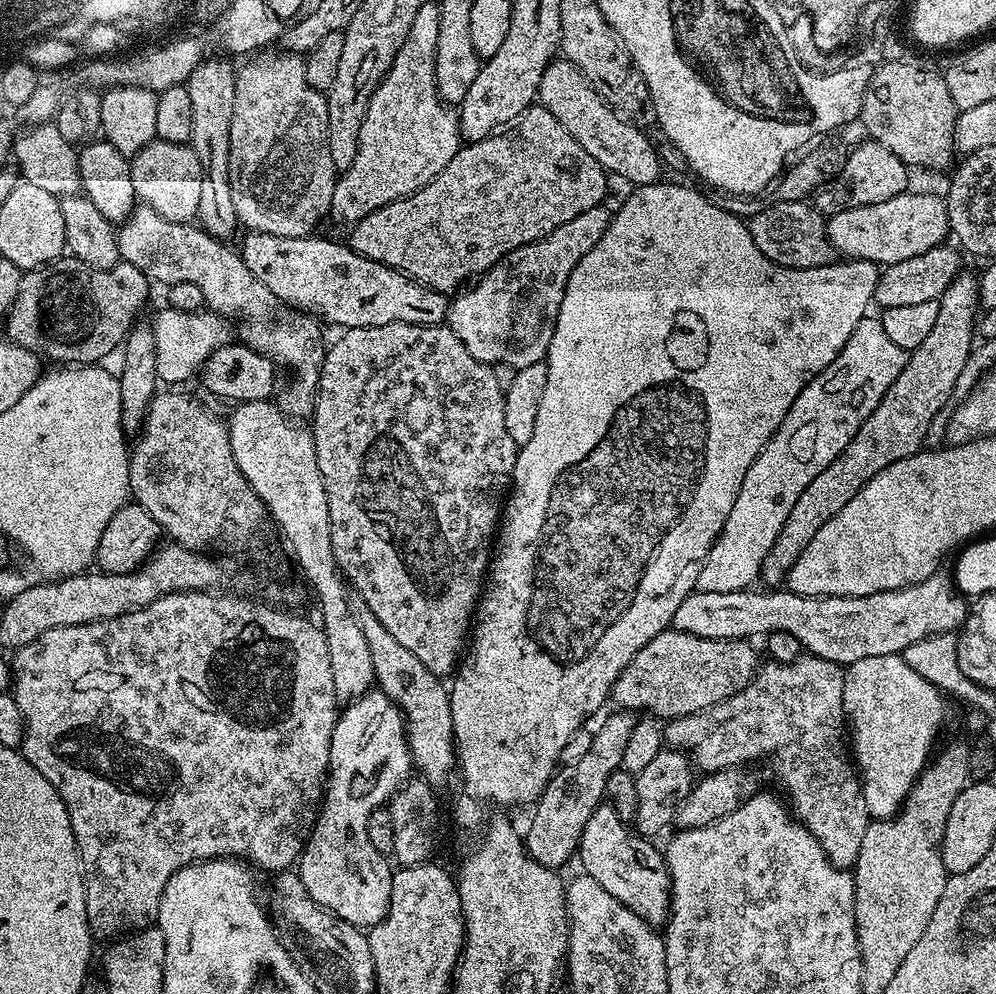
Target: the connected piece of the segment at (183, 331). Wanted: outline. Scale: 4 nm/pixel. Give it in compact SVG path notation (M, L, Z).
M161 307L162 310L153 320L150 327L154 334L154 350L156 351L156 375L168 386L184 386L192 375L199 373L204 364L214 354L214 350L229 343L229 321L217 316L211 310L183 312L177 308Z

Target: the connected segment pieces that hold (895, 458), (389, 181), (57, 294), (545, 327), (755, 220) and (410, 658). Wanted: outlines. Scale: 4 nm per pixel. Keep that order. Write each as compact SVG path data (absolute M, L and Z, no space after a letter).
M975 275L957 276L950 286L941 294L938 318L934 321L934 327L930 329L929 336L908 353L906 366L902 366L902 374L894 378L890 390L878 402L876 409L862 422L858 434L850 438L846 450L802 490L802 498L794 502L794 510L782 522L782 530L778 538L774 538L774 546L766 554L766 558L760 567L760 580L768 583L768 586L780 586L787 581L794 562L798 562L798 554L810 546L810 538L874 478L886 466L894 466L894 462L902 462L902 458L910 458L915 452L925 447L924 439L936 420L936 415L949 407L948 399L952 392L957 391L956 383L966 366L966 362L972 357L974 341L972 331L976 328L976 308L980 303L980 281Z
M435 3L422 5L406 42L368 103L358 154L334 186L333 217L355 222L391 200L414 194L430 183L462 147L457 109L444 103L436 85L439 17Z
M61 258L51 266L25 271L18 282L18 294L8 307L7 339L36 353L45 361L57 360L60 366L96 366L124 343L126 330L137 323L140 311L148 300L150 281L138 266L119 262L110 269L88 268L87 265Z
M601 206L586 210L586 214L570 218L570 222L558 226L558 230L550 230L550 234L542 238L526 246L518 246L518 250L506 254L490 271L485 272L476 283L464 290L469 292L461 291L461 296L451 301L447 323L458 334L458 338L462 338L474 358L489 366L509 364L509 369L515 370L539 364L547 357L550 338L554 338L554 326L558 322L558 310L562 310L566 284L574 266L578 266L581 258L594 250L598 238L602 238L608 228L610 212L606 209L607 207Z
M808 200L769 203L764 211L753 214L747 225L758 250L776 264L787 268L817 268L833 263L834 249L828 240L826 217Z
M357 599L351 607L370 646L375 683L379 691L386 693L404 714L408 749L415 771L429 784L441 786L454 776L458 768L454 718L450 714L449 689L445 681L426 670L426 666L422 666L422 662L418 662L418 658L414 658L414 654L410 654L410 650L406 650L406 646L402 646L402 642L398 642L398 638L394 638L394 634L390 634L382 622L378 622L378 618L374 618L364 600Z

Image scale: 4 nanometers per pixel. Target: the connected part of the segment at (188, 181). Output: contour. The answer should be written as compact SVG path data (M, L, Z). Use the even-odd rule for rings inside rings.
M155 139L131 157L134 194L140 204L150 206L166 222L193 223L199 217L198 202L202 198L202 162L188 144L175 144Z

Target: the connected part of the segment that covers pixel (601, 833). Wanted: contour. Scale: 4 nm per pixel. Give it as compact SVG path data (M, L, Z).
M601 802L586 822L584 836L580 839L578 860L584 863L583 871L605 890L610 890L622 906L634 910L648 924L664 926L672 911L672 879L663 851L655 848L651 839L637 834L620 820L612 805Z

